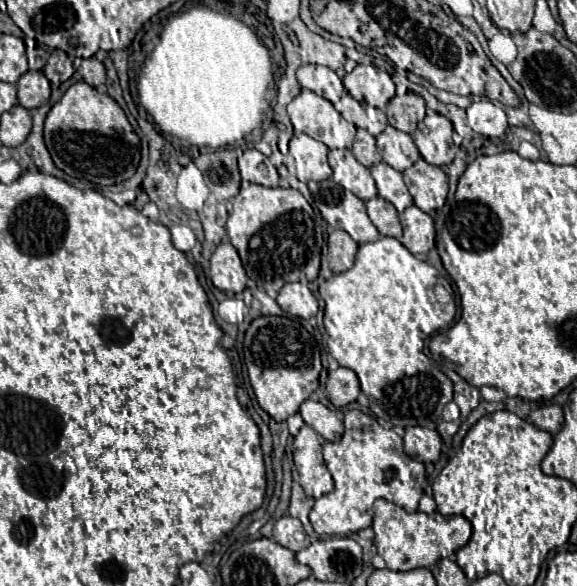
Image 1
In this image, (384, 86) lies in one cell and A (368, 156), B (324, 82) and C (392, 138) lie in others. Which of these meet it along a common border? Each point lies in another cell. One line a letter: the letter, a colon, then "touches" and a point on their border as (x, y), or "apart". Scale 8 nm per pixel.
A: apart
B: touches (343, 84)
C: apart

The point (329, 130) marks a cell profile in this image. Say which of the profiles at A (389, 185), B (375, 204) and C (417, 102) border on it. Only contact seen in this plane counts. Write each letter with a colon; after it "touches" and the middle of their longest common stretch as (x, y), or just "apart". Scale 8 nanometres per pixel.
A: apart
B: apart
C: apart

